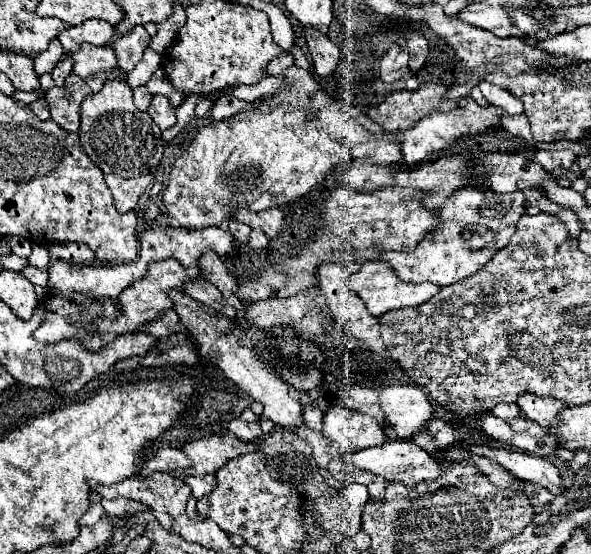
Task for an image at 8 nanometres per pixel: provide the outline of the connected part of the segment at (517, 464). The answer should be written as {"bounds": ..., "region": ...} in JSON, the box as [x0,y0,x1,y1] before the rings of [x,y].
{"bounds":[467,445,565,495],"region":[[[469,445],[467,449],[471,453],[485,455],[493,461],[499,461],[499,465],[503,465],[505,469],[511,469],[511,473],[515,473],[515,477],[519,477],[523,481],[535,481],[535,483],[551,489],[551,493],[555,493],[555,495],[565,493],[565,487],[561,483],[561,473],[555,467],[555,463],[549,461],[547,457],[529,455],[523,451],[511,451],[511,449],[477,447],[477,445]]]}

